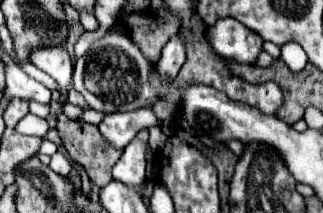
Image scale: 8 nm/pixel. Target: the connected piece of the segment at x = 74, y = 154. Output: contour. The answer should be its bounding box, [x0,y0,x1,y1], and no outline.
[63,123,121,187]

